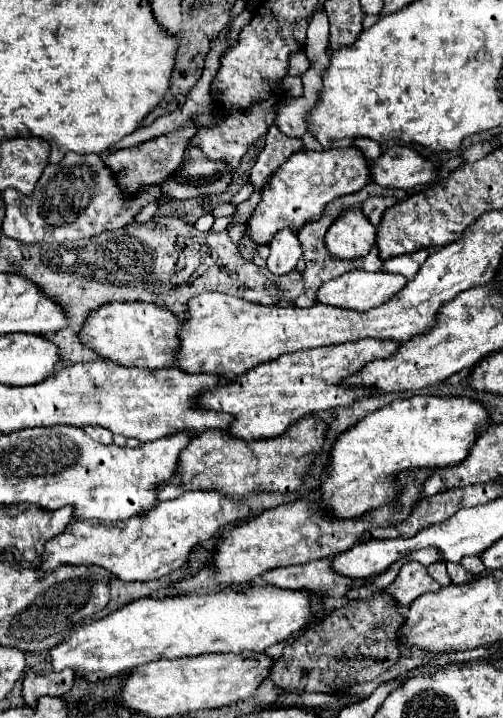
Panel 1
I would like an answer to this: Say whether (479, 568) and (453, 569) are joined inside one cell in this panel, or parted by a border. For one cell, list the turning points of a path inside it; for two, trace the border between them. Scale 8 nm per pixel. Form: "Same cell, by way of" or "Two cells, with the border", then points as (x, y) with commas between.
Two cells, with the border (460, 563), (468, 572), (471, 572), (475, 577)

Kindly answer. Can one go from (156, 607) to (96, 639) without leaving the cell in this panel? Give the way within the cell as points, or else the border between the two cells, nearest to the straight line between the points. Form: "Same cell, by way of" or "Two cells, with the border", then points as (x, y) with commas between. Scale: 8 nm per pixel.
Same cell, by way of (97, 636)

